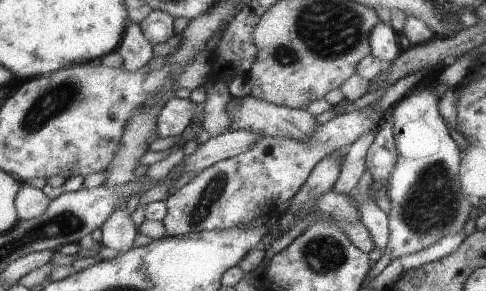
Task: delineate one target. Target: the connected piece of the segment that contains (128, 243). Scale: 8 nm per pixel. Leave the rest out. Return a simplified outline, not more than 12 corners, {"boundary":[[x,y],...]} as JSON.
{"boundary":[[121,206],[100,227],[101,244],[133,248],[138,230]]}

